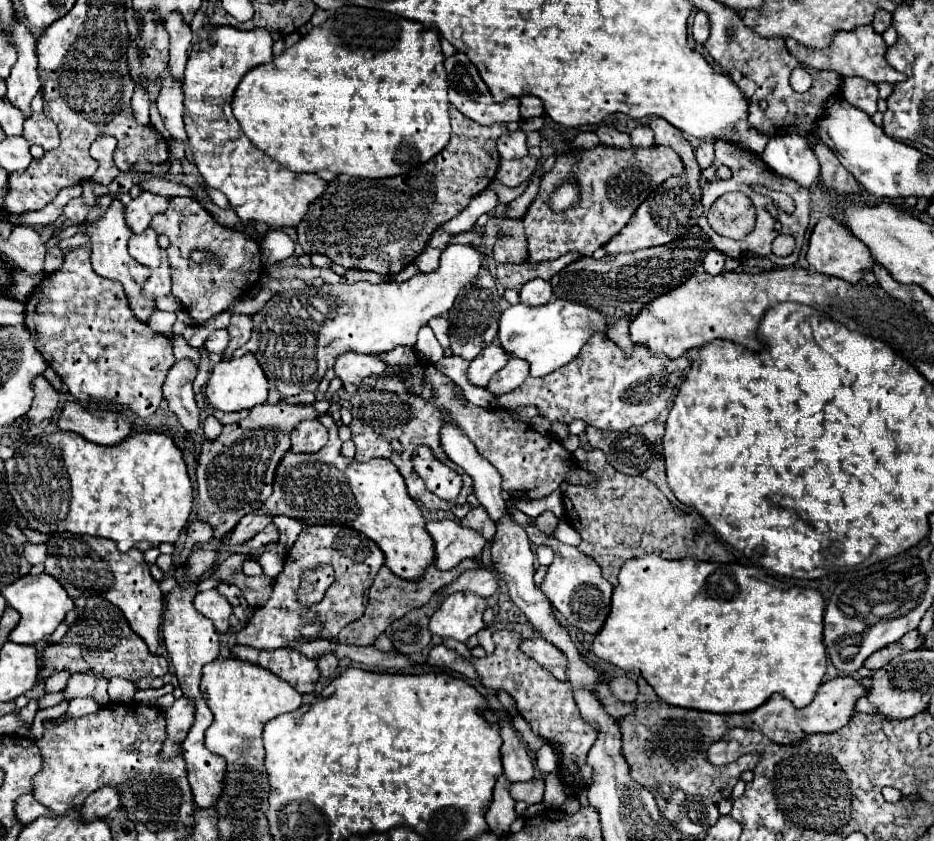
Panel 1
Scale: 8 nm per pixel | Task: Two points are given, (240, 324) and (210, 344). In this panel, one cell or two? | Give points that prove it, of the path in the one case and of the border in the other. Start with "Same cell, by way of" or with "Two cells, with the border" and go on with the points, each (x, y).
Two cells, with the border (223, 355), (224, 350), (226, 350), (226, 348), (228, 347), (230, 341), (230, 335), (227, 331), (227, 328)

